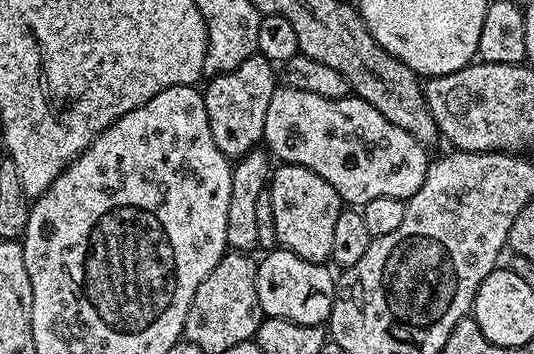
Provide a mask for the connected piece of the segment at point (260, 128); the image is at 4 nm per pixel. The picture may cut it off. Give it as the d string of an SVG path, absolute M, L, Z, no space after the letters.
M258 52L252 58L243 60L243 64L239 64L237 70L231 71L230 74L216 75L210 81L213 83L207 88L204 87L205 107L211 124L211 136L215 136L215 144L226 158L230 160L243 158L258 145L256 142L260 143L264 139L267 104L271 104L271 96L279 88L279 81L277 82L276 76L273 75L273 70L275 70L274 63Z

